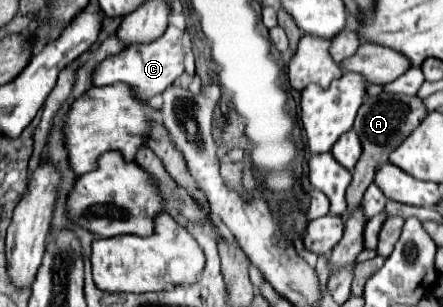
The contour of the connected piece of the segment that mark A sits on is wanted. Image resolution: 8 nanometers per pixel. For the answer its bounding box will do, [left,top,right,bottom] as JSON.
[343,94,427,220]

